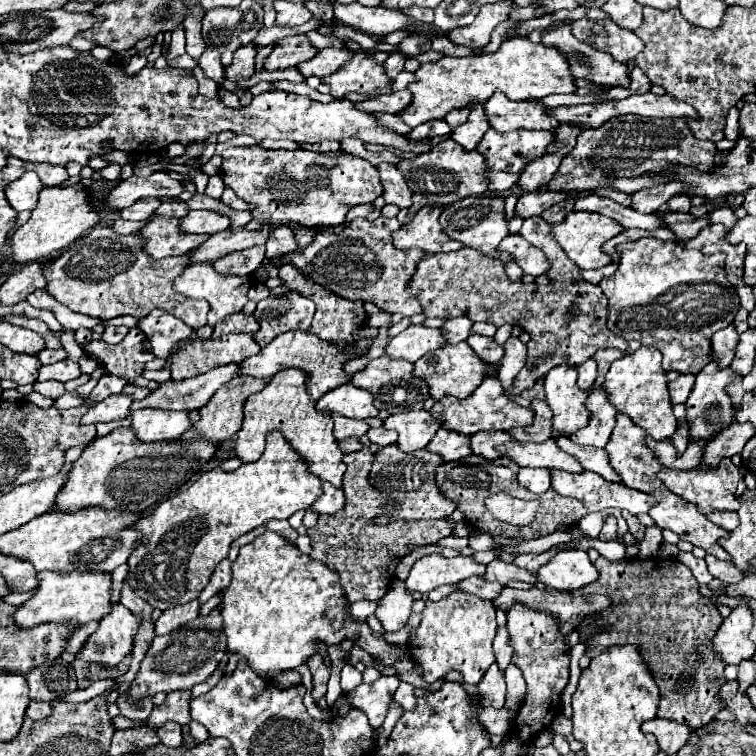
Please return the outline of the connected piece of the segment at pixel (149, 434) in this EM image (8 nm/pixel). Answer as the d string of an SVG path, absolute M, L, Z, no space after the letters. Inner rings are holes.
M138 409L132 413L132 429L144 443L174 441L190 429L188 411L164 411L164 409Z

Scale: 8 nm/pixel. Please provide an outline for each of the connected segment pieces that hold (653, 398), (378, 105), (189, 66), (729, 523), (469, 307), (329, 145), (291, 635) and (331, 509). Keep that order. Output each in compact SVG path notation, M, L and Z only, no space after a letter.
M640 347L636 353L626 353L622 359L614 361L604 381L604 391L608 391L610 403L618 411L626 413L634 425L642 427L656 441L670 439L678 427L676 417L672 415L668 379L660 361L662 353L656 347Z
M408 89L404 91L396 91L390 95L380 95L374 99L366 99L358 103L358 109L366 111L366 113L400 113L404 111L404 107L408 107L408 103L412 103L412 93Z
M187 53L173 60L168 60L168 64L172 68L181 68L186 70L193 70L196 67L196 60L192 59Z
M714 511L708 515L708 519L720 527L724 527L726 531L734 531L738 525L740 525L740 519L738 519L738 513L732 513L732 511Z
M540 215L524 219L520 235L534 247L540 247L550 261L550 285L514 283L504 273L500 259L482 255L474 249L460 249L454 253L428 255L418 263L416 275L408 283L408 291L420 301L426 318L452 319L466 315L472 321L492 321L496 327L510 323L530 333L526 367L516 375L512 389L504 391L508 397L518 397L524 389L534 387L540 375L546 375L556 365L578 367L590 359L598 349L614 347L626 353L628 341L620 339L606 325L608 299L600 285L584 281L580 267L568 259L564 249L552 239L552 227Z
M324 140L315 144L300 143L300 147L310 151L330 153L330 151L338 151L340 149L340 143L338 141Z
M264 531L240 549L238 559L232 563L232 583L222 593L228 655L248 659L250 667L262 677L306 663L316 653L316 641L326 645L352 641L386 665L394 665L404 653L402 647L394 647L374 633L366 621L352 619L340 577L332 569L310 559L310 555L304 555L274 531Z
M324 483L322 487L324 487L324 493L322 493L322 497L312 505L312 509L318 511L318 513L338 513L338 511L344 507L344 503L346 503L344 491L332 487L330 483Z

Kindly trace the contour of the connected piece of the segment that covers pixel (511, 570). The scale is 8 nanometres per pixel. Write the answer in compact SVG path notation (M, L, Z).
M494 559L490 565L488 565L488 571L484 575L484 579L488 581L498 581L502 585L506 585L508 581L526 581L530 583L532 587L538 583L536 579L536 573L530 573L530 571L524 571L520 567L516 567L514 563L506 563L502 559Z

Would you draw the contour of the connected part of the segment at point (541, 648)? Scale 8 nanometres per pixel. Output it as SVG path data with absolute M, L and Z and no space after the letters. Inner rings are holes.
M514 603L508 609L508 631L510 631L510 645L514 647L512 663L518 665L526 679L526 699L524 707L520 707L516 715L516 735L530 743L536 735L550 727L552 719L560 711L560 693L568 685L570 677L570 645L566 637L560 633L560 623L556 623L550 611L532 609L522 603Z

